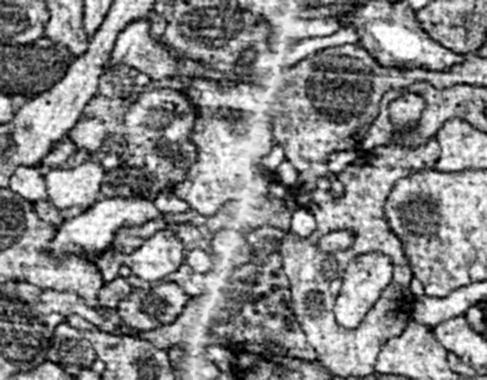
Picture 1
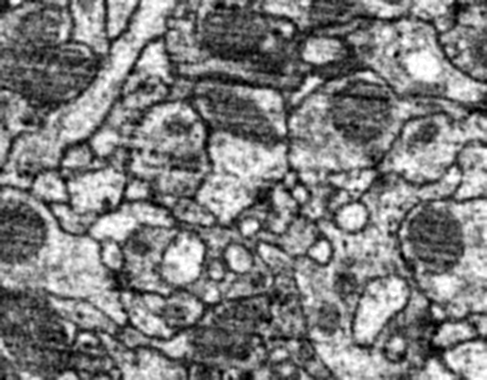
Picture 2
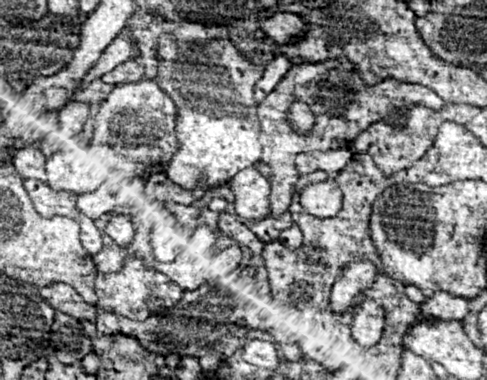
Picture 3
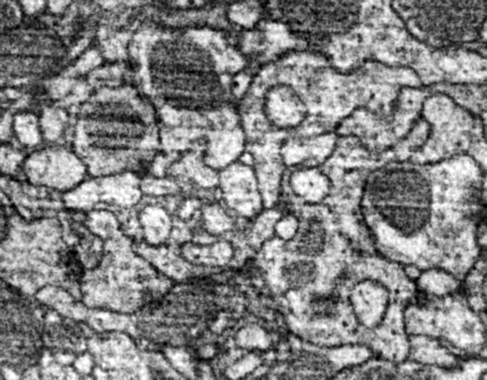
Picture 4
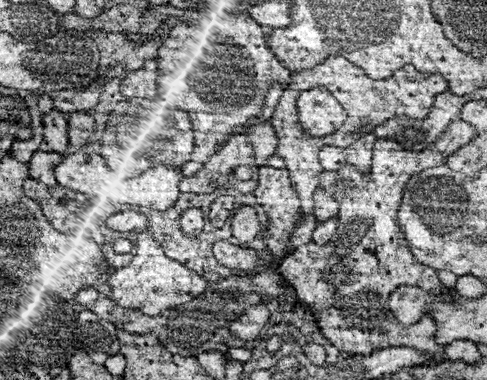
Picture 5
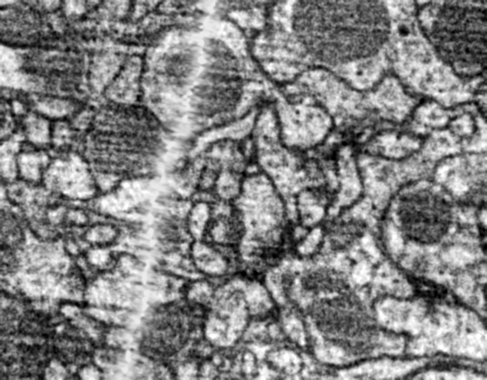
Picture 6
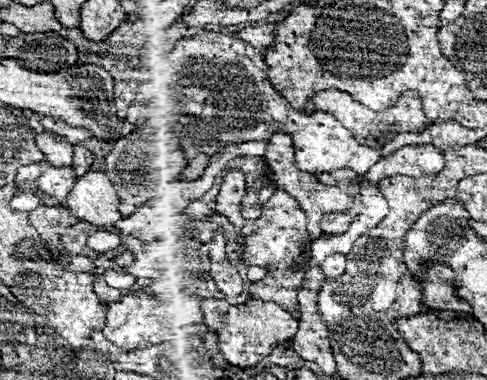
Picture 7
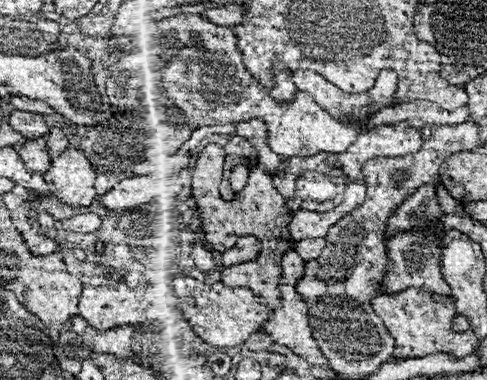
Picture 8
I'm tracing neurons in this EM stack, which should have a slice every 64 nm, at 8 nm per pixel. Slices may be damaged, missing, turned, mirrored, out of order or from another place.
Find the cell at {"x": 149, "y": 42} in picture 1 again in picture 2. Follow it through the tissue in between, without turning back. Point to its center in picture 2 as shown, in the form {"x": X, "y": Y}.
{"x": 155, "y": 63}

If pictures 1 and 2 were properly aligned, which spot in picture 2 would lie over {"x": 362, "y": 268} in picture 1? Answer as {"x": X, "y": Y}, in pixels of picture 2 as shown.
{"x": 379, "y": 291}

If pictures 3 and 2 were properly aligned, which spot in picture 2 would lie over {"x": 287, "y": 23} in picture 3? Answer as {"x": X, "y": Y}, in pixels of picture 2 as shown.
{"x": 311, "y": 43}

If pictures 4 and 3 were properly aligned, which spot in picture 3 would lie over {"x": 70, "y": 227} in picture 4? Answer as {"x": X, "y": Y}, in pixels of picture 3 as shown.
{"x": 85, "y": 229}

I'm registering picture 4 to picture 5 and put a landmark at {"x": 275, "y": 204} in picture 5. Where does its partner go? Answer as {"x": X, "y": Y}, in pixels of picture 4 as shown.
{"x": 239, "y": 202}

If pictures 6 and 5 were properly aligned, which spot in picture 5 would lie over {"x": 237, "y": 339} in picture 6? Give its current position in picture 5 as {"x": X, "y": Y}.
{"x": 259, "y": 334}

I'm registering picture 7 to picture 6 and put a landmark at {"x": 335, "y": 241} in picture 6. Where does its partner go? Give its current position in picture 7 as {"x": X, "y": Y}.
{"x": 356, "y": 260}

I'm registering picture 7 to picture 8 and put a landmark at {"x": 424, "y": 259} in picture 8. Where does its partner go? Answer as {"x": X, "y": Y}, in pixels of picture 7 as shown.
{"x": 447, "y": 279}

